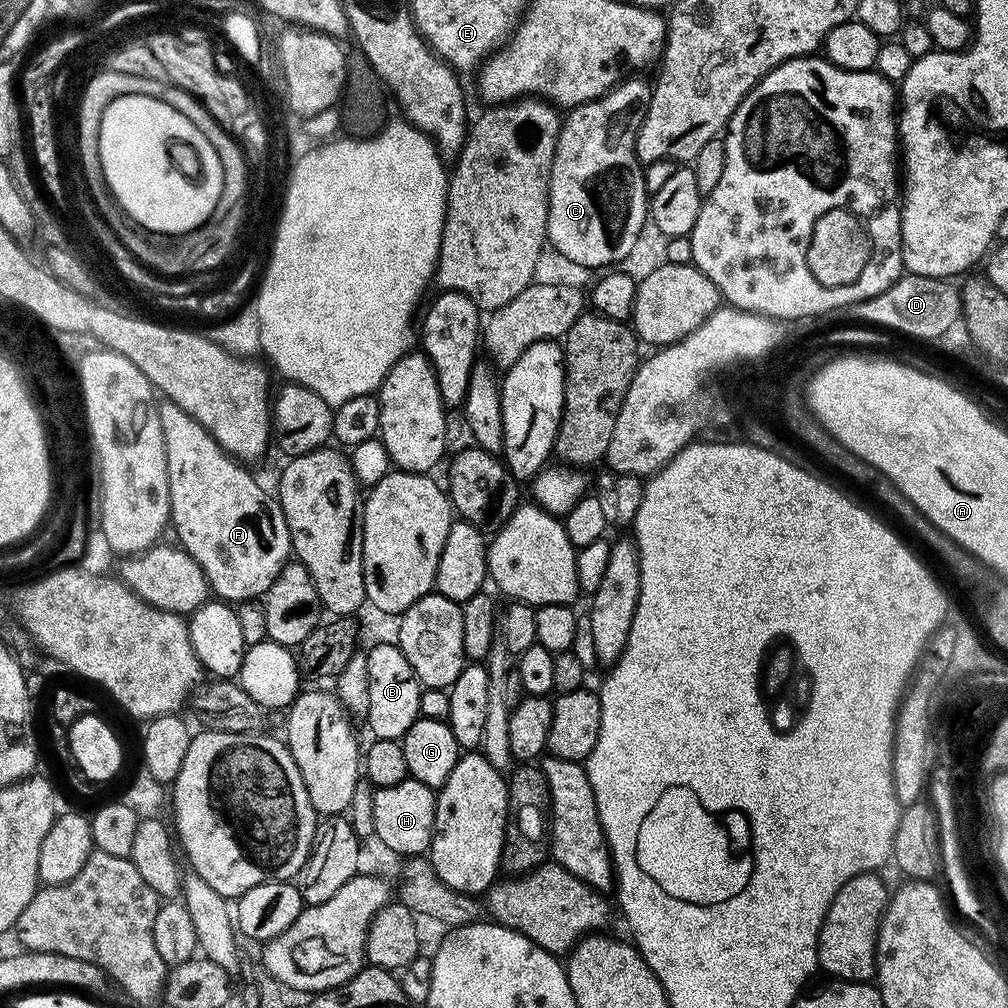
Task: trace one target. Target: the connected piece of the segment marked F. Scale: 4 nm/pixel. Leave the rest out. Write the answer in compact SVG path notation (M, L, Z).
M167 398L161 399L157 403L158 422L162 422L162 438L164 439L164 449L166 450L166 470L168 471L168 485L170 486L170 517L171 527L176 527L176 536L179 547L185 552L189 552L198 562L198 566L202 566L204 571L204 579L207 580L209 589L213 593L216 592L221 601L239 602L241 600L254 600L263 597L266 592L271 590L273 582L278 578L280 571L284 568L293 555L292 539L290 538L290 530L286 526L286 518L280 509L279 499L275 495L272 496L247 472L243 463L237 462L233 457L229 456L223 448L218 446L218 442L208 433L201 424L196 421L190 414L186 414L186 410L182 410L182 406L178 406L172 400Z

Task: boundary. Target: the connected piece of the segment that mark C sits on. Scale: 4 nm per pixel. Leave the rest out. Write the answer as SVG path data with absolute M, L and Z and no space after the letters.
M632 79L621 80L597 100L577 104L563 117L554 162L548 175L547 243L570 262L589 270L608 270L619 265L650 220L650 188L644 185L645 169L636 156L636 139L650 106L652 84Z

